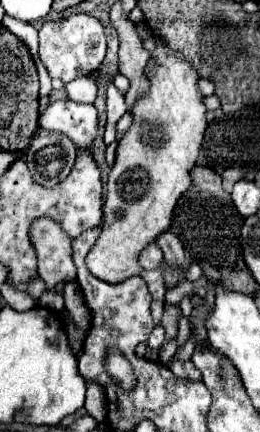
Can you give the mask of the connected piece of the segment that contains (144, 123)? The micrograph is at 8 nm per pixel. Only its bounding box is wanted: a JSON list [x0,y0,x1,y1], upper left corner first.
[85,40,205,284]

